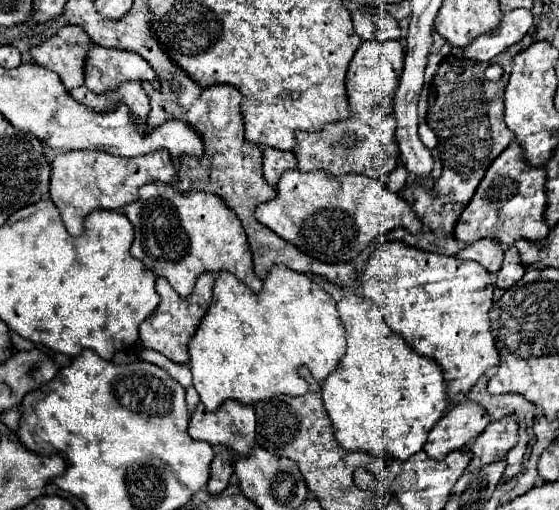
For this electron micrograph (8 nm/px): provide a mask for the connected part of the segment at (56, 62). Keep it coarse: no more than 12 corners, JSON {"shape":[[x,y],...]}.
{"shape":[[64,25],[34,47],[38,65],[66,89],[84,85],[84,59],[94,41]]}

